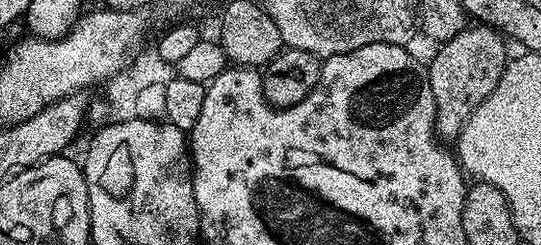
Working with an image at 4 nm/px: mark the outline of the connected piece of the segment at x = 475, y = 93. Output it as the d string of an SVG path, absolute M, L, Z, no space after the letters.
M466 25L455 37L436 48L433 60L428 60L427 70L431 81L431 93L435 93L435 125L442 140L456 141L463 125L487 101L487 97L499 85L499 77L505 72L506 40L496 27Z

